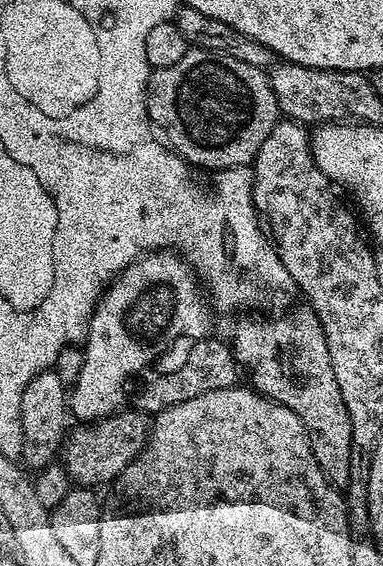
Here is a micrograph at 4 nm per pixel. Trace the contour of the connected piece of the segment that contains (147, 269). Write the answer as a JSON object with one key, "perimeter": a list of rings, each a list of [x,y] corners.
{"perimeter":[[[153,252],[136,259],[117,275],[105,290],[88,325],[88,336],[82,343],[84,363],[82,372],[70,392],[70,410],[80,420],[99,420],[109,417],[125,405],[124,393],[128,390],[128,381],[140,374],[160,353],[164,346],[176,342],[179,338],[188,340],[205,339],[213,333],[213,307],[202,289],[202,283],[196,277],[196,271],[175,252]]]}

